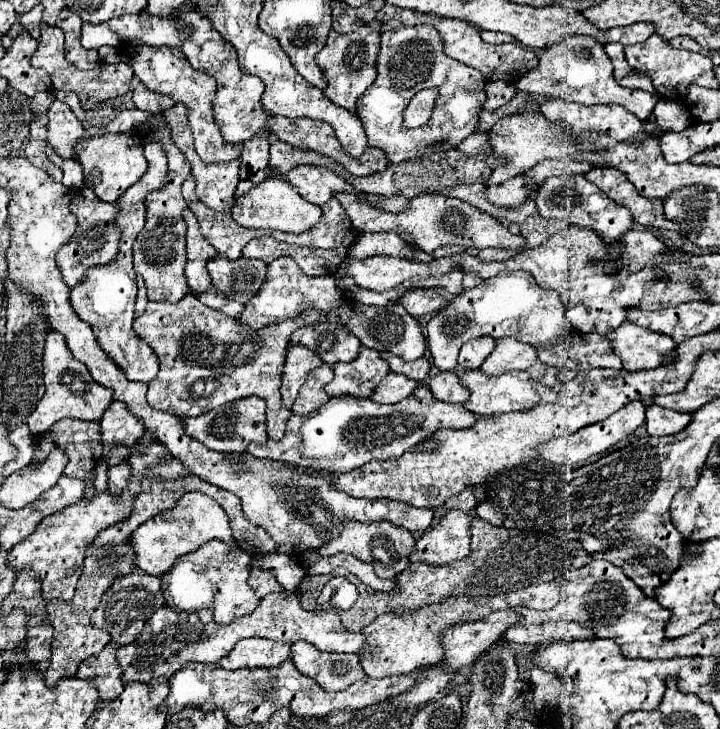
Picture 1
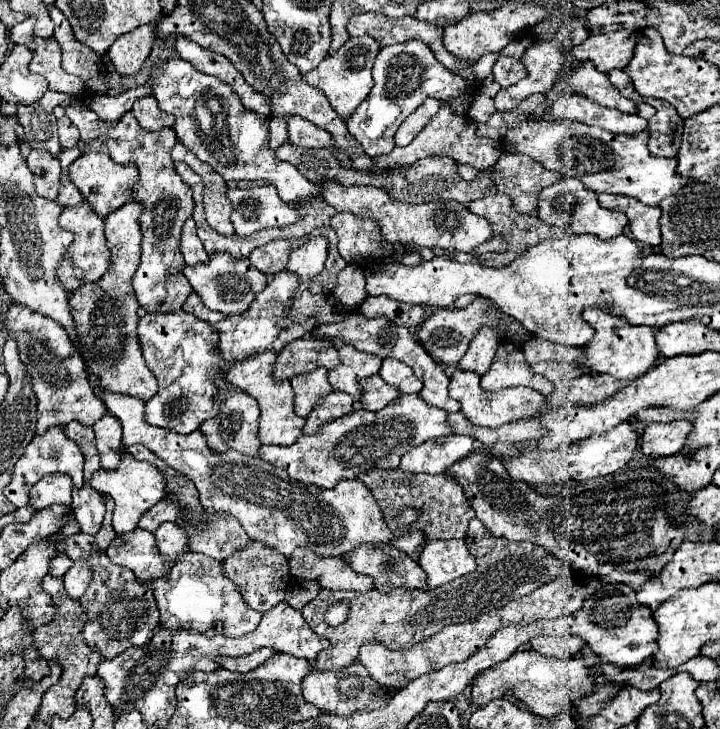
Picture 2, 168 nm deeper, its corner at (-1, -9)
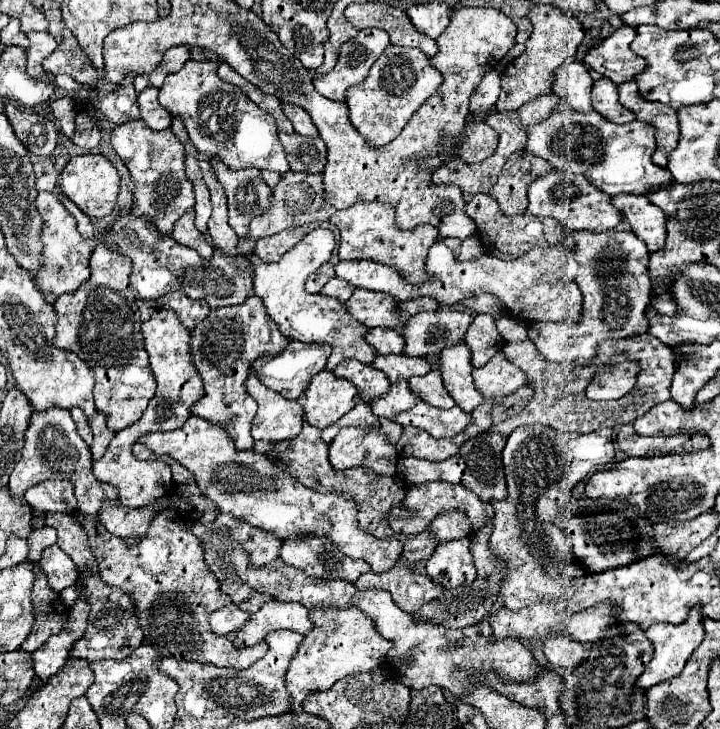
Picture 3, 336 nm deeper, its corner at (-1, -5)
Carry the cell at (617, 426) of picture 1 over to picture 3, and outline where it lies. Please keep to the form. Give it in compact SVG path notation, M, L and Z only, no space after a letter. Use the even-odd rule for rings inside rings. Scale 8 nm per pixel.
M529 425L529 427L517 427L503 449L503 465L505 465L505 479L507 479L507 499L493 501L495 517L493 517L493 533L489 539L489 547L505 561L509 573L503 579L501 597L505 607L517 611L521 607L527 607L529 603L535 603L537 599L555 599L561 595L571 595L573 579L585 577L587 573L583 569L577 569L575 555L571 551L571 543L567 535L557 529L557 525L551 523L551 519L559 513L567 511L567 501L573 497L573 487L585 479L593 471L607 469L615 459L615 443L603 441L603 435L589 433L589 435L561 435L551 427L541 425Z

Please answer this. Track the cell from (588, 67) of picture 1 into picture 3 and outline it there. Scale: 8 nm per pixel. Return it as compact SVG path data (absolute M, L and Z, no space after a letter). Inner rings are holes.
M605 77L595 79L591 91L591 103L597 113L605 115L609 121L615 123L629 123L635 119L633 111L627 111L617 99L617 85Z

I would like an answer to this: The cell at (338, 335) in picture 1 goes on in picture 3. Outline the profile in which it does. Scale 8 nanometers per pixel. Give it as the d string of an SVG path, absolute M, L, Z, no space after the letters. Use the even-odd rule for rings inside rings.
M291 341L283 353L279 355L267 355L267 357L261 357L253 363L253 371L259 375L259 381L263 381L263 385L271 387L273 391L281 393L283 397L287 399L299 399L311 379L313 373L325 369L325 363L331 355L331 345L323 343L323 345L317 345L317 343L301 343L301 341Z

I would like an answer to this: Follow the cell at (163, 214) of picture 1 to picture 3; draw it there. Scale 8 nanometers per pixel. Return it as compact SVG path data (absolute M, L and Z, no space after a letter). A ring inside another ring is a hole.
M133 119L113 129L111 145L119 155L119 159L127 165L131 179L135 183L131 213L135 217L149 219L157 227L159 235L171 237L177 219L195 205L191 183L185 179L185 167L183 167L185 157L179 139L171 129L153 131L147 125L143 125L141 119Z

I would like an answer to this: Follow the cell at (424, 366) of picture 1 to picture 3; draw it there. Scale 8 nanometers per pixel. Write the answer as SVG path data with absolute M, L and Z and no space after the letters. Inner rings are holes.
M377 355L373 367L381 369L391 383L411 379L415 375L425 375L431 369L425 357L407 357L407 355Z

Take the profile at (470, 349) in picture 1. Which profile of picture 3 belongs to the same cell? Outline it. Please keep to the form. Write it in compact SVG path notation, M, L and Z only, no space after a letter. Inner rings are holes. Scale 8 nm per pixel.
M477 315L465 335L465 343L471 349L473 367L485 365L503 347L503 339L497 333L493 315Z

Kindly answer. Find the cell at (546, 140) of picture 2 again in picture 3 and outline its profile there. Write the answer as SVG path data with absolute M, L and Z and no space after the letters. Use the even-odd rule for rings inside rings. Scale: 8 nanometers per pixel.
M571 107L563 111L553 111L551 117L543 119L537 125L529 125L527 133L527 151L545 159L553 169L565 173L581 173L605 191L607 195L633 193L647 195L655 189L669 187L671 175L669 169L659 167L651 161L655 151L655 127L645 121L631 123L613 123L599 113L581 115Z

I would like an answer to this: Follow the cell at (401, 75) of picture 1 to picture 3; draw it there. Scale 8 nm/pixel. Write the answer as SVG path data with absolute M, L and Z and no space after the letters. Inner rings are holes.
M389 45L373 63L369 79L349 89L349 119L371 147L385 147L401 133L411 115L439 89L441 83L443 77L419 49Z

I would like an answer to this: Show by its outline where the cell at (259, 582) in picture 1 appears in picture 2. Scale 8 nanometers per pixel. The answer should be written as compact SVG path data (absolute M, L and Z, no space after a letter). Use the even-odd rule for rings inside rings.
M253 541L251 547L245 547L245 551L231 555L223 563L223 573L225 573L225 577L229 577L235 583L235 587L243 595L245 603L259 613L265 613L283 601L285 587L291 579L287 559L279 551L273 551L273 547L269 547L261 541Z

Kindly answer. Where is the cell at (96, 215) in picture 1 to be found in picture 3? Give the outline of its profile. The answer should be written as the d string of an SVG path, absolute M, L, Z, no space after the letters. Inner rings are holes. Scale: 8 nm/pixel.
M55 191L51 193L39 193L37 195L37 211L41 211L41 217L45 221L45 227L43 227L43 267L39 271L39 275L35 277L35 283L37 287L43 291L43 293L55 293L55 295L63 295L63 293L71 293L75 291L81 283L85 283L91 275L89 271L89 257L97 245L97 237L91 237L91 239L85 239L77 225L75 225L75 217L69 215L65 211L65 207L57 201L57 195Z

